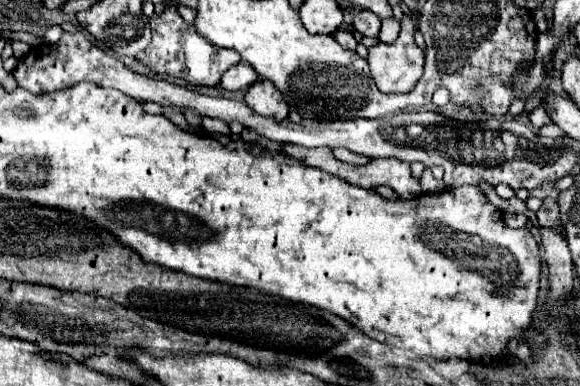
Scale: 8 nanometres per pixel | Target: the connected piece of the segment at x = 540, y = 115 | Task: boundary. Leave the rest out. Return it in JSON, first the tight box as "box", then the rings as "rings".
{"box":[529,108,551,128],"rings":[[[535,108],[535,110],[529,114],[529,122],[531,122],[533,128],[539,128],[539,126],[543,126],[543,124],[549,124],[551,120],[549,120],[545,108]]]}

